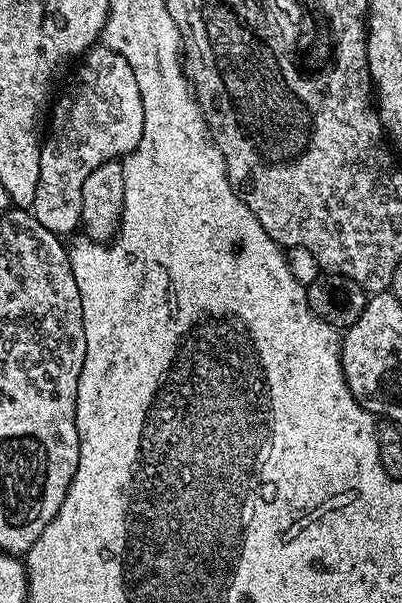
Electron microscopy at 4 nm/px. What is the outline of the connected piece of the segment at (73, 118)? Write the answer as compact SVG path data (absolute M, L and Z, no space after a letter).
M97 43L77 65L76 74L75 69L71 74L68 97L61 101L59 98L50 109L46 136L40 146L38 191L34 191L30 210L46 231L57 235L77 232L82 215L82 183L86 183L90 171L100 170L107 161L127 157L142 139L142 95L138 95L130 63L107 44Z

